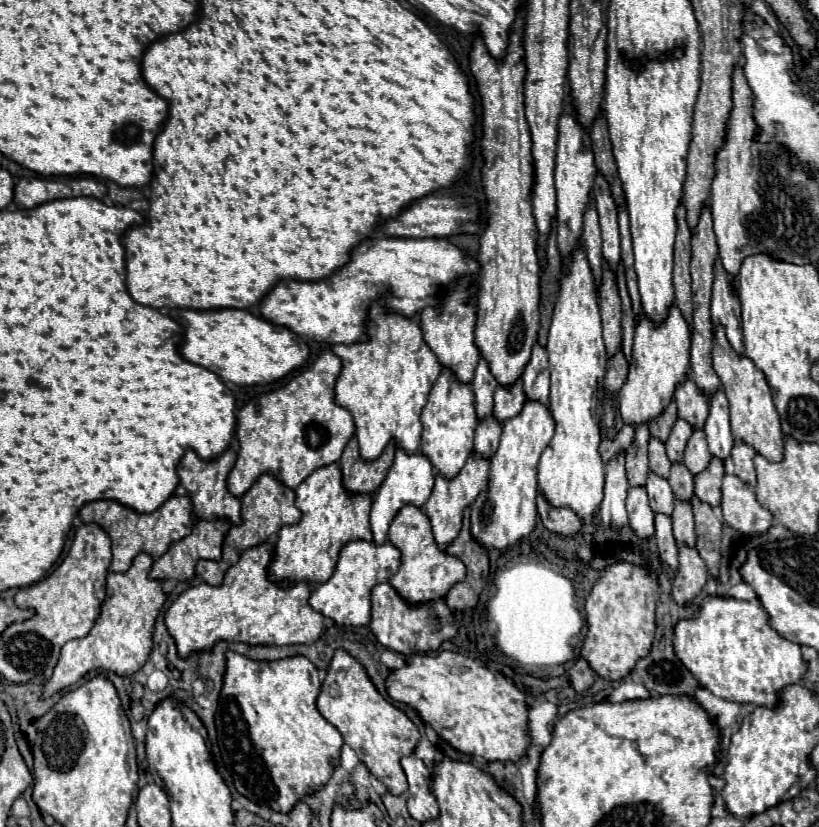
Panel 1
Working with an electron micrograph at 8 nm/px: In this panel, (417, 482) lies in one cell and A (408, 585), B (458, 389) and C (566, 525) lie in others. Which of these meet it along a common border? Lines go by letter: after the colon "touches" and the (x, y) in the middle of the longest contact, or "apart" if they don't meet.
A: touches (397, 512)
B: touches (429, 459)
C: apart

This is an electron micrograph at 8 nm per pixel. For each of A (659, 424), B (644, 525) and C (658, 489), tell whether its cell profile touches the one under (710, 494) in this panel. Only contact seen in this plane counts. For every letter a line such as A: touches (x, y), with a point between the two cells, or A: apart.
A: apart
B: apart
C: apart

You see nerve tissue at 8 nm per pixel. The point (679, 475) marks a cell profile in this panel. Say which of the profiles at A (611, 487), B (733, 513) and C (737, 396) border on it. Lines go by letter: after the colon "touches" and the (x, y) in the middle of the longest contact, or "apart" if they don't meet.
A: apart
B: apart
C: apart

